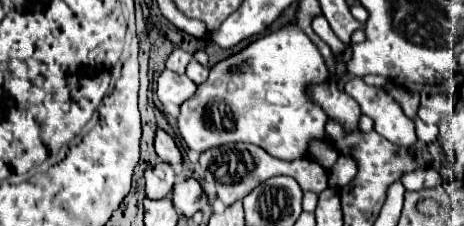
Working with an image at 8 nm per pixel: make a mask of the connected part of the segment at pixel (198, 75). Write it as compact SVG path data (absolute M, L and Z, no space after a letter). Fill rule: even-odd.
M192 59L190 65L188 65L188 69L186 69L186 75L188 75L196 85L200 85L200 83L204 83L204 79L208 79L208 67L202 67L196 59Z

